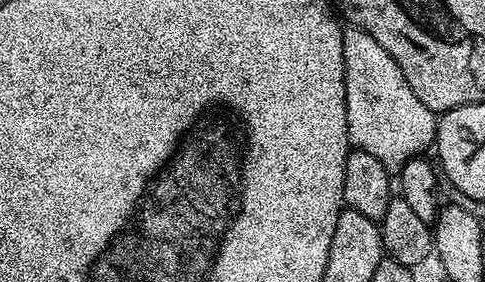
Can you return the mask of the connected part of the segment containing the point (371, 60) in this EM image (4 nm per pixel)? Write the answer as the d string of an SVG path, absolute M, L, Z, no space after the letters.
M356 27L343 31L348 141L355 149L370 152L374 160L382 160L388 171L399 171L406 160L423 155L435 143L437 113L415 96L397 61L378 40Z

